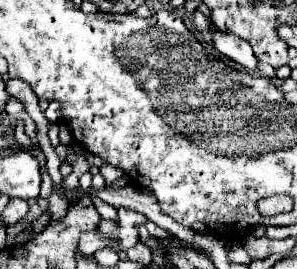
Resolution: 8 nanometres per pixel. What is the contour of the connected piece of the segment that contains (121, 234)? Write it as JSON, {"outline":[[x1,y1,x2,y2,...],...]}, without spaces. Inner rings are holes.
{"outline":[[118,210,119,229,115,231,115,239,121,249,129,249,139,241,139,227,147,223,147,217,137,211]]}

